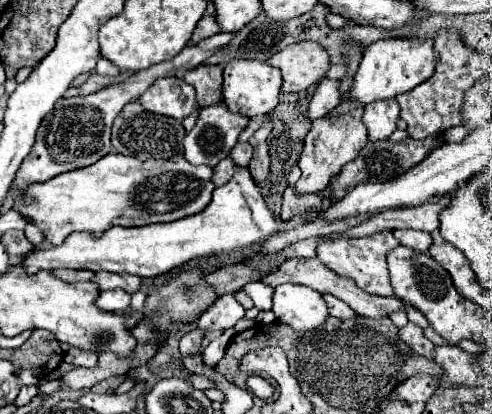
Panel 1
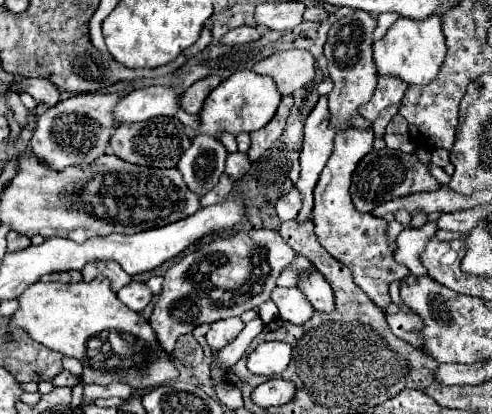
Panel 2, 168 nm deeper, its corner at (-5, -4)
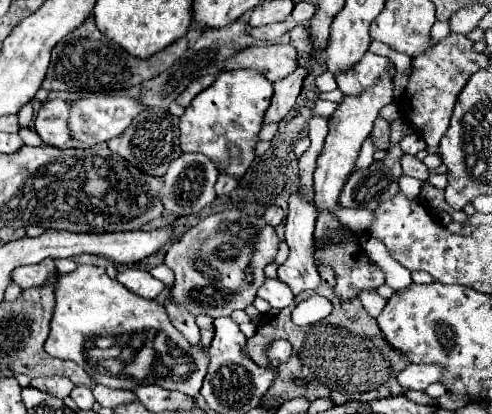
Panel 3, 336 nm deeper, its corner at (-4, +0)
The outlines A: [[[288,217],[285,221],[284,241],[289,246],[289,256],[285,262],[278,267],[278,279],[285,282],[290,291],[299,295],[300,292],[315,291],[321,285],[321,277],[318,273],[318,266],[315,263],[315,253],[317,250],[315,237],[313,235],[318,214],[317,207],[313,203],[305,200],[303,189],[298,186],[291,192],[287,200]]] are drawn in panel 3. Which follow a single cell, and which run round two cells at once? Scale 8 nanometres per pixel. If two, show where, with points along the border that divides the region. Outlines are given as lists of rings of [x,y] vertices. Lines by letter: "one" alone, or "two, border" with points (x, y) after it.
A: one

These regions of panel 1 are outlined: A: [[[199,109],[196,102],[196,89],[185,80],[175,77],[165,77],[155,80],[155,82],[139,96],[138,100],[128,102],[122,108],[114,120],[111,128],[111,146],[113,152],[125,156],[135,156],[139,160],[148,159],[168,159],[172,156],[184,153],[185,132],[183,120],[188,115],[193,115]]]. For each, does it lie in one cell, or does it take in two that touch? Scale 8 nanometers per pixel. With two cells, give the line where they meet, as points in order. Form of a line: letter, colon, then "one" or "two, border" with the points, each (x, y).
A: two, border (139, 100), (145, 109), (154, 113), (176, 117), (182, 121)

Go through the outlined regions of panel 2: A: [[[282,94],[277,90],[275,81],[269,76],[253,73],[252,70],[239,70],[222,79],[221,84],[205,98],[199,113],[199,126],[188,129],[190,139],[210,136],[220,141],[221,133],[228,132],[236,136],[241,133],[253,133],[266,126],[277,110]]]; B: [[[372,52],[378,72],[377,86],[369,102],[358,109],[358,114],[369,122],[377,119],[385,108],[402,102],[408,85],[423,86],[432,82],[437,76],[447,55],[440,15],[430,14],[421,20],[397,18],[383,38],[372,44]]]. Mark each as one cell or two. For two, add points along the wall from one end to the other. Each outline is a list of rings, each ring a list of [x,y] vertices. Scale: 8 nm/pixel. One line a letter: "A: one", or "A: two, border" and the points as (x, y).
A: one
B: two, border (378, 74), (395, 74), (407, 85)

